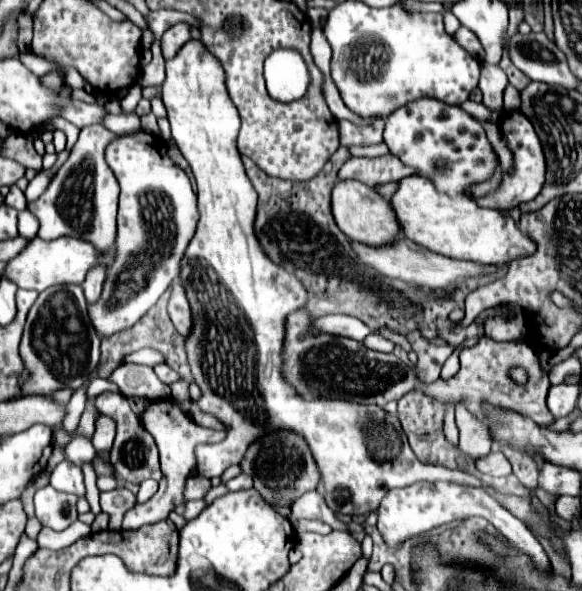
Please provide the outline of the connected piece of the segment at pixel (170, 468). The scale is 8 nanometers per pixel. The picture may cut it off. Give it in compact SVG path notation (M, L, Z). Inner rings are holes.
M149 403L145 413L143 413L143 423L145 423L145 429L153 435L153 439L159 447L163 479L159 483L159 491L147 503L137 503L133 509L129 509L125 513L125 519L123 519L123 529L125 531L133 531L133 529L139 529L143 525L167 519L167 515L173 511L173 507L183 503L185 481L195 471L195 453L193 453L195 445L199 445L199 443L217 443L225 437L225 431L215 431L215 429L209 429L209 427L201 427L187 413L183 413L175 405L167 405L167 403Z

